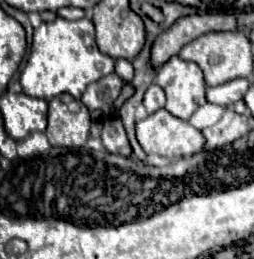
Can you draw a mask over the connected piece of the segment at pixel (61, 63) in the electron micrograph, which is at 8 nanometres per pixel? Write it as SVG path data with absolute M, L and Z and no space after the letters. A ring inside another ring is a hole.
M56 17L50 23L42 23L34 31L32 51L20 75L20 85L26 95L40 97L46 101L60 93L70 93L74 99L80 99L90 83L110 75L112 71L114 59L98 51L94 41L94 23L90 19L84 17L78 21L68 21Z

